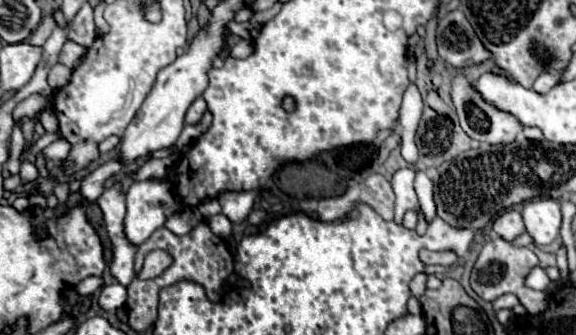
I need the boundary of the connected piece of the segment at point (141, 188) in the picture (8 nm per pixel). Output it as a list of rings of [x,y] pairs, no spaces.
[[[149,178],[145,182],[135,182],[127,190],[127,216],[125,234],[129,242],[143,244],[151,232],[161,228],[171,214],[179,210],[175,200],[173,184],[169,180]]]

